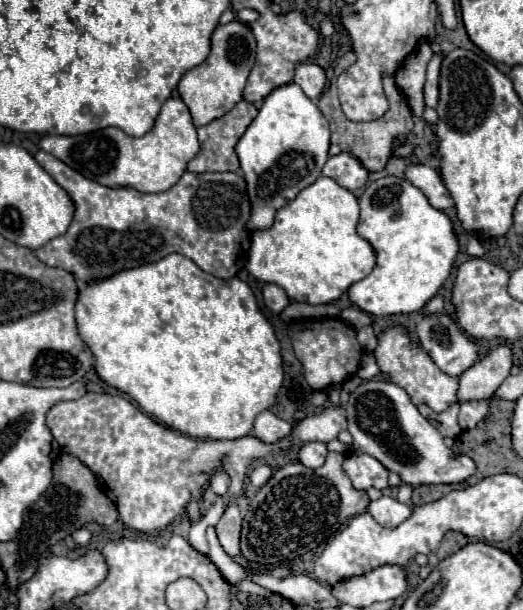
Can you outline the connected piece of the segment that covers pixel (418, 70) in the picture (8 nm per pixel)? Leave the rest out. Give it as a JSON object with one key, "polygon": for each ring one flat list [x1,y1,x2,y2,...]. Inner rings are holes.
{"polygon":[[421,42,417,52,413,52,413,56,409,56,409,60,405,60,405,64,395,74,395,82,399,90,407,96,407,102,413,108,415,116,421,116,425,108,421,88,425,84,425,72,431,56,433,56,431,46,427,42]]}

